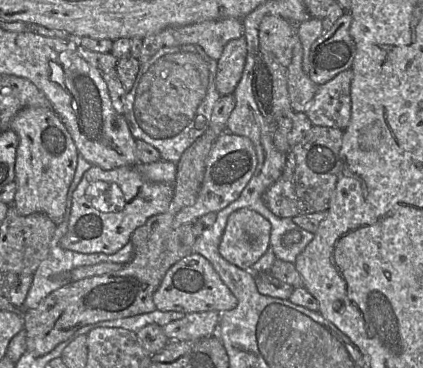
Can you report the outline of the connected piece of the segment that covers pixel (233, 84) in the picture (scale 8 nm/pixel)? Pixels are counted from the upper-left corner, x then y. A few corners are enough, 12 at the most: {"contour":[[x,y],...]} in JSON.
{"contour":[[244,36],[230,40],[217,61],[215,86],[233,94],[247,59]]}

